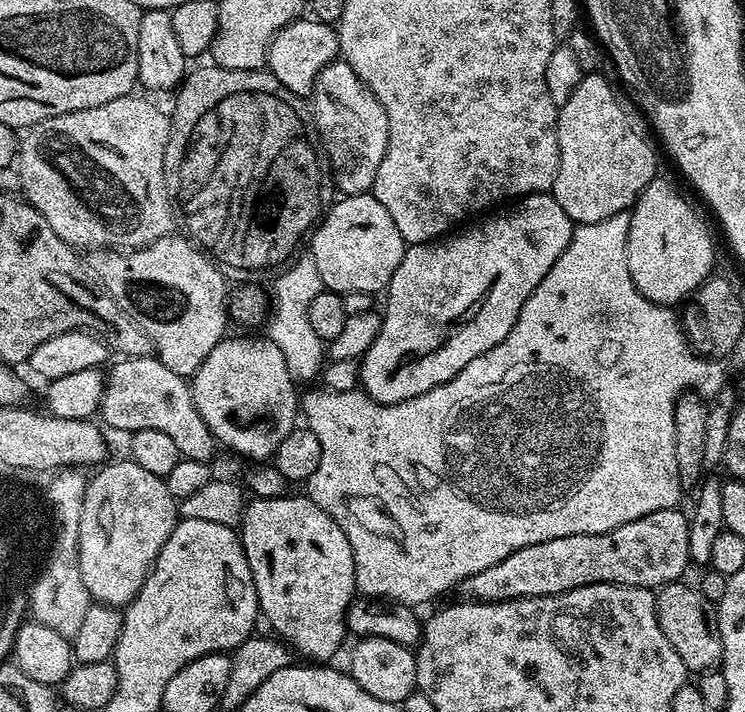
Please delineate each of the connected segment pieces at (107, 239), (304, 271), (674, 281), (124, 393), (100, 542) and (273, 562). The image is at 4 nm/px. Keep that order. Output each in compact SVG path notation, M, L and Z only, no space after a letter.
M136 95L114 98L114 102L90 110L51 116L32 125L19 141L18 184L24 187L23 199L50 222L50 230L58 238L77 250L135 250L173 231L174 204L164 174L164 151L172 121L167 111Z
M310 254L299 255L286 269L283 269L272 294L272 311L267 325L268 336L280 348L288 374L296 384L316 380L326 360L326 346L311 328L309 320L310 304L322 291L325 291L317 263Z
M651 180L630 209L626 262L637 290L655 304L679 305L713 275L715 260L712 236L699 214L680 197L679 190L670 181Z
M155 355L129 356L117 359L117 361L117 364L106 372L104 393L98 413L99 419L105 425L108 423L110 427L124 432L123 434L131 434L138 430L162 430L162 434L166 434L177 444L183 459L208 464L211 456L218 449L218 443L194 404L191 383L185 377L174 374L174 370L170 370L170 366L166 366Z
M131 458L113 459L95 469L96 477L84 486L84 501L80 515L78 534L78 554L82 586L86 586L89 596L98 604L108 604L112 608L123 609L142 590L144 579L158 558L166 538L178 523L178 501L172 497L163 476L149 474L142 470Z
M285 494L278 498L270 498L269 500L253 499L245 507L244 518L238 525L240 545L244 548L246 562L250 562L250 574L256 583L256 593L258 594L258 602L260 603L263 619L268 619L269 626L273 628L269 629L279 639L283 640L297 657L305 656L308 659L305 661L308 662L328 662L331 661L328 659L344 644L344 636L346 637L346 613L358 592L356 586L356 571L354 570L354 554L350 550L350 542L346 538L346 534L340 529L338 522L334 522L334 518L330 514L326 514L326 510L319 508L315 502L308 499L307 495L292 495Z

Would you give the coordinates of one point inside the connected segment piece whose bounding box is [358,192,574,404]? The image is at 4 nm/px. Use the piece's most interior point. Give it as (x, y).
(451, 299)

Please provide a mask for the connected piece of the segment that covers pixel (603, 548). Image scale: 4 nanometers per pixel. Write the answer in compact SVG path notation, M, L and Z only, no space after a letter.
M667 508L666 510L652 511L648 515L644 515L642 518L636 519L634 522L624 523L620 527L616 527L608 533L598 533L594 535L572 535L556 538L554 540L544 541L538 544L532 544L526 546L516 552L510 554L510 556L504 558L504 560L496 563L494 566L487 567L486 570L480 571L478 574L471 576L468 579L464 579L458 586L459 591L463 591L467 596L467 599L481 602L481 603L496 603L502 600L515 600L522 597L534 597L534 596L553 596L556 593L568 592L571 589L581 588L584 585L592 584L624 584L638 586L639 588L651 588L657 589L665 586L666 584L675 583L679 581L686 568L691 565L689 558L689 524L688 516L685 513L680 512L681 509Z

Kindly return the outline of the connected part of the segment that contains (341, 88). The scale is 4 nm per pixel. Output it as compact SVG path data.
M337 58L318 74L316 84L310 93L310 111L316 124L316 132L320 136L320 143L328 154L328 161L332 167L332 181L337 189L344 196L363 196L371 193L378 166L382 166L382 158L388 145L388 123L386 110L382 110L382 102L374 98L374 94L365 86L362 78L358 78L358 74L350 70L343 58Z

